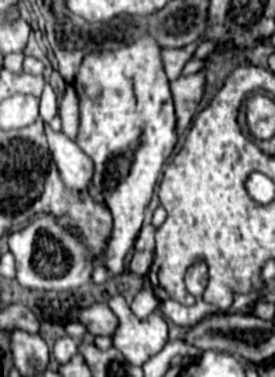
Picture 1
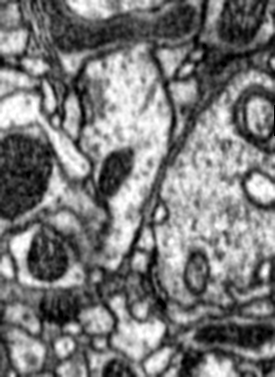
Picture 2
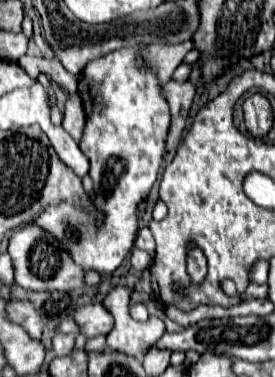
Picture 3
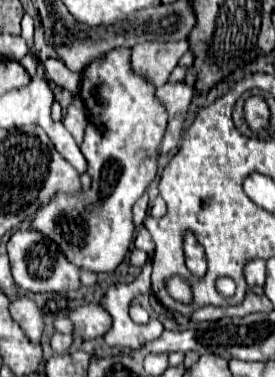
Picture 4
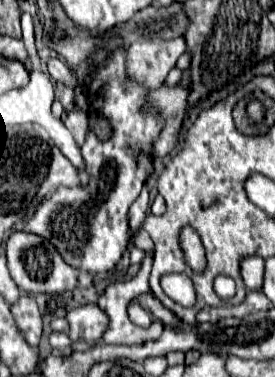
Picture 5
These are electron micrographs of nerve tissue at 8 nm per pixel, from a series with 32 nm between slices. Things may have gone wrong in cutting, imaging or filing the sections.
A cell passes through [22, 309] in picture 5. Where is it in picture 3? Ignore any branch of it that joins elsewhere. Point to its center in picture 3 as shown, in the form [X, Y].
[22, 312]

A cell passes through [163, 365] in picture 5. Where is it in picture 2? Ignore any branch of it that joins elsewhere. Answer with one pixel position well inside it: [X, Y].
[156, 364]

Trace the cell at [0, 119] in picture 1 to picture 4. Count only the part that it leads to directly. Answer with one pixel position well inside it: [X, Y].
[33, 105]

